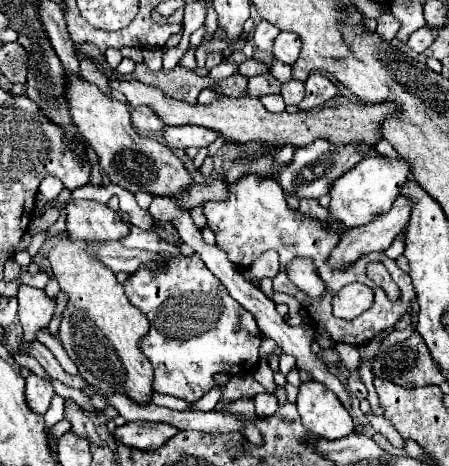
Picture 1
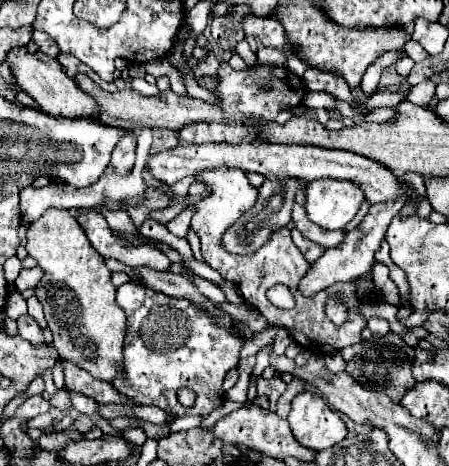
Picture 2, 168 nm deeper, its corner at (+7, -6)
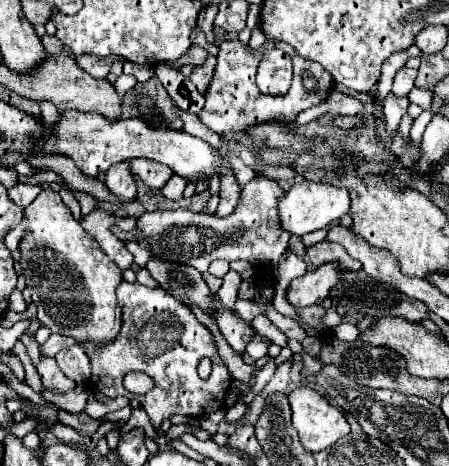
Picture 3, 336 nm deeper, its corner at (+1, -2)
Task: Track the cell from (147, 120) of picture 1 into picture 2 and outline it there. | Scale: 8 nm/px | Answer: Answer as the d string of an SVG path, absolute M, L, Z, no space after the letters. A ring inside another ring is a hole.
M129 132L129 138L123 138L113 154L111 154L111 166L115 168L117 174L121 176L129 176L131 168L135 164L135 148L137 148L137 136L133 132Z

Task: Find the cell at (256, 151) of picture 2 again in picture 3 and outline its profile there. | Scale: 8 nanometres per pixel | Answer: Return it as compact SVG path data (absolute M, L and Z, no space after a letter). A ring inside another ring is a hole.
M131 162L131 172L141 178L149 188L163 188L167 180L175 174L169 166L161 166L159 162Z

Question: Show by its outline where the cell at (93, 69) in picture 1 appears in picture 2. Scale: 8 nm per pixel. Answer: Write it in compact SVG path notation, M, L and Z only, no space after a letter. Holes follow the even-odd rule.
M63 52L57 54L57 62L63 66L63 70L65 70L71 78L73 78L73 74L79 72L79 66L83 66L77 58L73 58L71 54L63 54Z

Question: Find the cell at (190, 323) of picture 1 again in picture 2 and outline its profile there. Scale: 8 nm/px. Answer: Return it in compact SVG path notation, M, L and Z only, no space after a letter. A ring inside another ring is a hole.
M123 284L117 288L117 304L127 314L123 342L125 378L115 378L115 390L135 404L151 404L167 414L209 416L223 402L223 378L239 364L243 342L219 328L211 316L195 308L191 302L157 294L147 286ZM179 388L191 388L197 394L193 408L183 408L177 400Z

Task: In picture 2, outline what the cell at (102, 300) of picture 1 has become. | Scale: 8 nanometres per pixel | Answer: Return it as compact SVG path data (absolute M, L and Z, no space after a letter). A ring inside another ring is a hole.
M47 210L27 228L27 250L43 270L43 278L33 288L33 294L43 306L45 320L53 332L53 346L61 358L77 362L83 370L111 382L121 374L125 312L115 302L115 286L101 254L89 244L85 232L71 210Z

